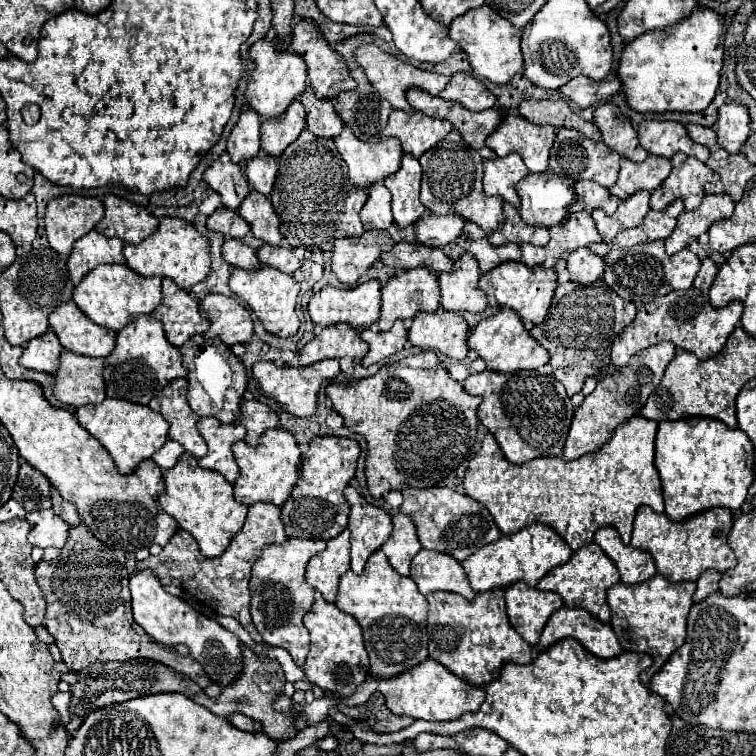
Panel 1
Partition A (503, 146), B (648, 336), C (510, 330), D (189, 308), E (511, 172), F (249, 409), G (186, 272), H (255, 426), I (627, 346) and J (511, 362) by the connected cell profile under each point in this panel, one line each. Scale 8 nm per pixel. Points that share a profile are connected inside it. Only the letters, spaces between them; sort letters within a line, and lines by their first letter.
A
B I
C J
D
E
F H
G

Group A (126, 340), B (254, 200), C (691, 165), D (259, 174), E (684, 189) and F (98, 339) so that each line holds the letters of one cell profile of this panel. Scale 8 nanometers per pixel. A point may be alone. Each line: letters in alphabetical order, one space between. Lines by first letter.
A
B
C E
D
F

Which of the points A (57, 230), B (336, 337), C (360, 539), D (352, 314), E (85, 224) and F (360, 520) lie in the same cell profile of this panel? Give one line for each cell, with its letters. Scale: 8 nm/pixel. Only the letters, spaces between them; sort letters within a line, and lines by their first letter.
A E
B
C F
D

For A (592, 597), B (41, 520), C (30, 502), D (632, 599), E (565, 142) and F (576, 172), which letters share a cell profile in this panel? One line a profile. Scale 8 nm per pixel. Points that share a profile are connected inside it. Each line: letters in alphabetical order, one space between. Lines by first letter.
A
B
C
D
E F

